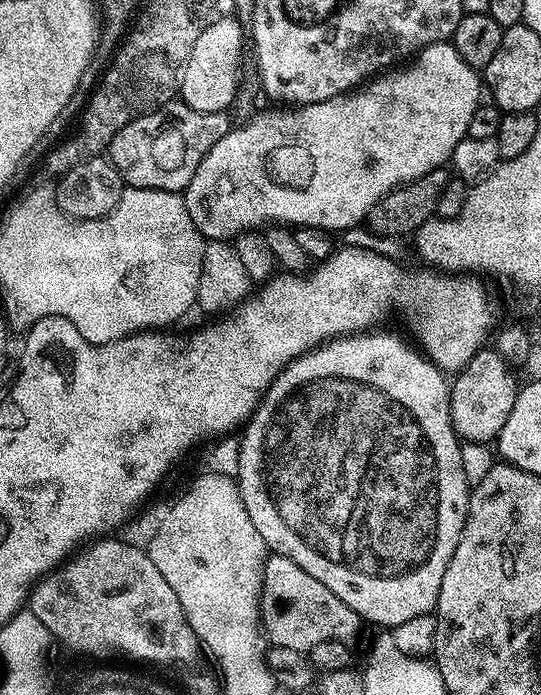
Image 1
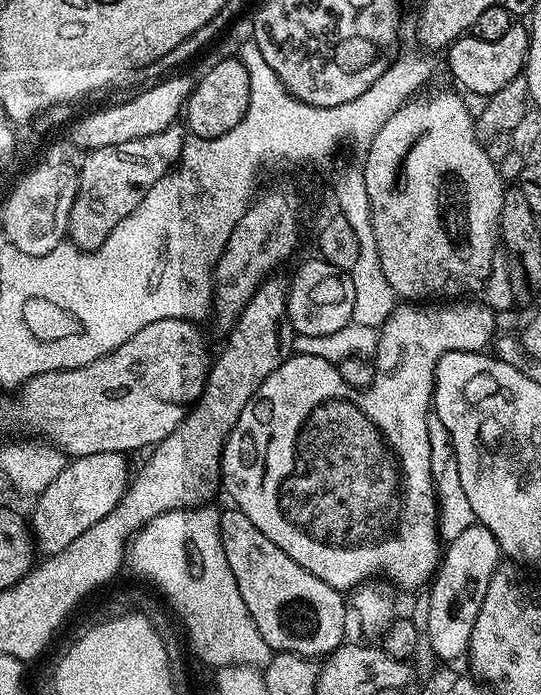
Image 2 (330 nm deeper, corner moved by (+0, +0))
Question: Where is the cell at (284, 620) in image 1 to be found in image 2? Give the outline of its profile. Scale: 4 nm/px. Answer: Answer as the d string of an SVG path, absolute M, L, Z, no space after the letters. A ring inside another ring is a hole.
M235 506L220 512L220 537L226 562L230 562L230 571L238 582L238 594L242 594L242 602L246 602L254 626L258 626L258 634L262 634L273 653L293 652L309 658L324 658L345 643L344 627L348 624L348 616L350 620L350 608L345 597L344 600L340 597L343 596L341 589L322 582L322 578L298 566L290 554L278 550L278 546L274 546L274 542L270 542L270 538L266 538L266 534L262 534L262 530L258 530L258 526Z

